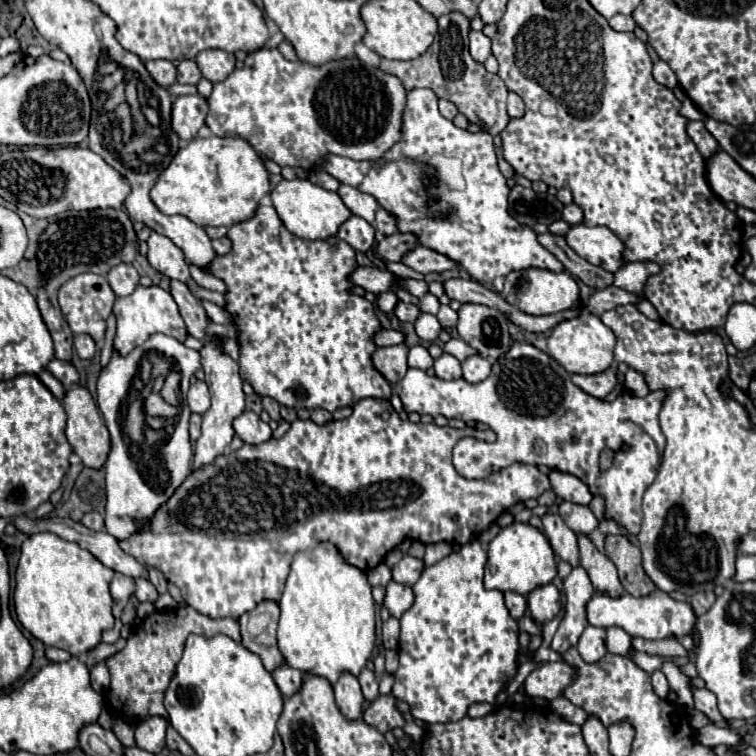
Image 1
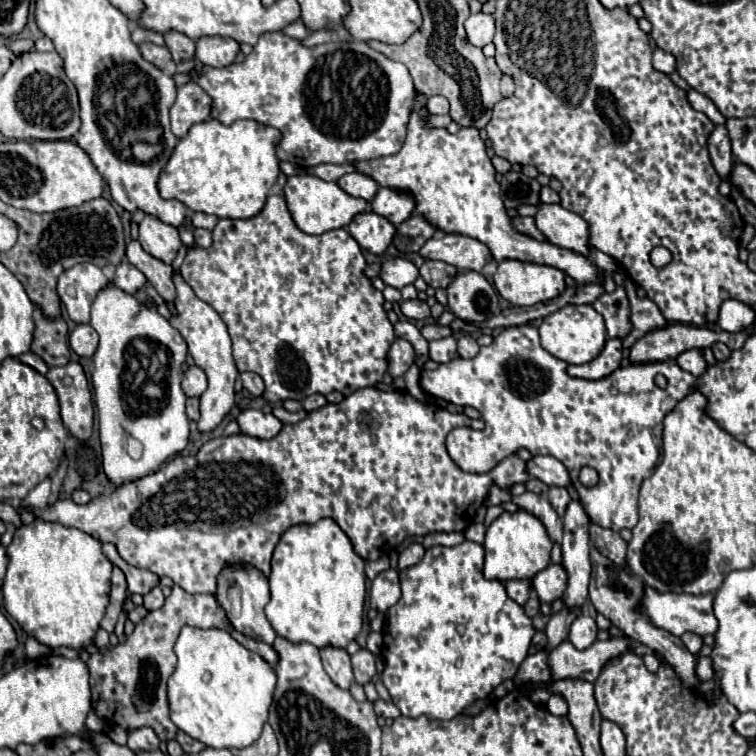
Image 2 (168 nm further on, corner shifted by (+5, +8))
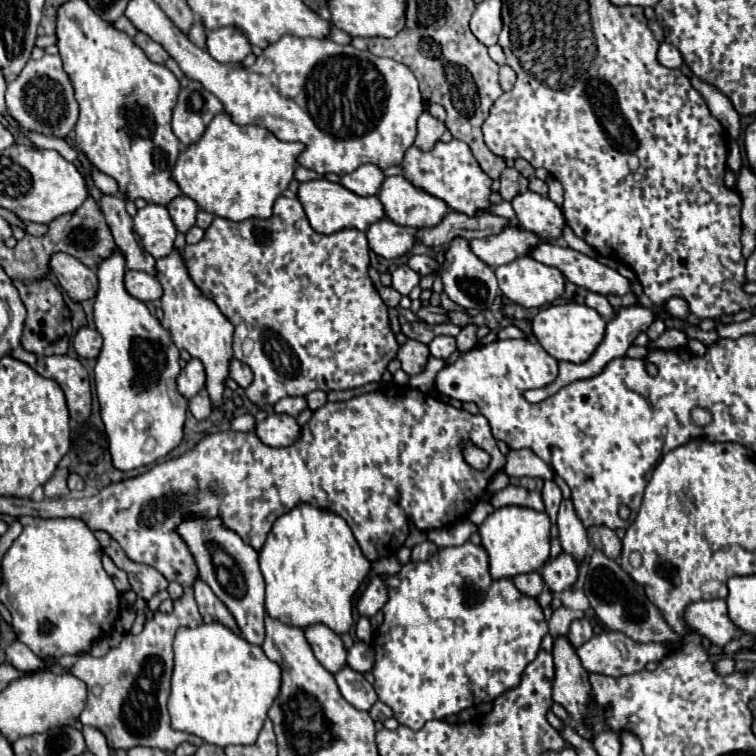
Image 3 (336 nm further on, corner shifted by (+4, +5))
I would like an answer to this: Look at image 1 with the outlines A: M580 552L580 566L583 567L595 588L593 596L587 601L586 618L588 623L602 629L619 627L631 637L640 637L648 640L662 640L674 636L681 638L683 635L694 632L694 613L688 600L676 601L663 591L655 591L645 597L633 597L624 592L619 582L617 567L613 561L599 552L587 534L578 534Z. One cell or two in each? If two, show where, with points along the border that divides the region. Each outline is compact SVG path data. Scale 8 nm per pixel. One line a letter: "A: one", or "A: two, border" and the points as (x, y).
A: two, border (595, 592), (603, 591), (612, 596), (624, 592)

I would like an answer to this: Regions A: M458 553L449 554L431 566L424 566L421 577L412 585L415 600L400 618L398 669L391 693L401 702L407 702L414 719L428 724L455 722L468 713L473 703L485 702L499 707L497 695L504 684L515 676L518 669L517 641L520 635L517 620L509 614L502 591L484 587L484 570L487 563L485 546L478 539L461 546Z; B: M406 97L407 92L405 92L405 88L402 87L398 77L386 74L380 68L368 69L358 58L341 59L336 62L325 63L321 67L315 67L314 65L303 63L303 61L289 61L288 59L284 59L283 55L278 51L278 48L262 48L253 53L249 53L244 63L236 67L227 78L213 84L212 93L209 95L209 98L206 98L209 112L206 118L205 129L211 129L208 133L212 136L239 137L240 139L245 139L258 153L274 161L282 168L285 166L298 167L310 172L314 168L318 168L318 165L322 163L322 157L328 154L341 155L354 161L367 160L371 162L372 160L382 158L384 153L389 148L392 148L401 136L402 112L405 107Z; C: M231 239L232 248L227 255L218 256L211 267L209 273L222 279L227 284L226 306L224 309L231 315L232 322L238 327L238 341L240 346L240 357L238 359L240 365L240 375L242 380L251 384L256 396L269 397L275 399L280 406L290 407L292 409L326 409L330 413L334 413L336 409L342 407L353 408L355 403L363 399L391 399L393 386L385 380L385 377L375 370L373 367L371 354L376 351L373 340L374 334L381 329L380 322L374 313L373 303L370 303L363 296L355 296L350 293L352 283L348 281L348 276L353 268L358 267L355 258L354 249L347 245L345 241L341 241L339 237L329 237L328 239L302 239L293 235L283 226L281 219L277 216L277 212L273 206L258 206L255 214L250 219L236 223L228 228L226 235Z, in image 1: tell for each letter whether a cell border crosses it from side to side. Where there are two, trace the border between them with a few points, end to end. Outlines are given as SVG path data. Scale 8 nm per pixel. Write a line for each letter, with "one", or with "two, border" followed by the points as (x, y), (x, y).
A: one
B: one
C: one

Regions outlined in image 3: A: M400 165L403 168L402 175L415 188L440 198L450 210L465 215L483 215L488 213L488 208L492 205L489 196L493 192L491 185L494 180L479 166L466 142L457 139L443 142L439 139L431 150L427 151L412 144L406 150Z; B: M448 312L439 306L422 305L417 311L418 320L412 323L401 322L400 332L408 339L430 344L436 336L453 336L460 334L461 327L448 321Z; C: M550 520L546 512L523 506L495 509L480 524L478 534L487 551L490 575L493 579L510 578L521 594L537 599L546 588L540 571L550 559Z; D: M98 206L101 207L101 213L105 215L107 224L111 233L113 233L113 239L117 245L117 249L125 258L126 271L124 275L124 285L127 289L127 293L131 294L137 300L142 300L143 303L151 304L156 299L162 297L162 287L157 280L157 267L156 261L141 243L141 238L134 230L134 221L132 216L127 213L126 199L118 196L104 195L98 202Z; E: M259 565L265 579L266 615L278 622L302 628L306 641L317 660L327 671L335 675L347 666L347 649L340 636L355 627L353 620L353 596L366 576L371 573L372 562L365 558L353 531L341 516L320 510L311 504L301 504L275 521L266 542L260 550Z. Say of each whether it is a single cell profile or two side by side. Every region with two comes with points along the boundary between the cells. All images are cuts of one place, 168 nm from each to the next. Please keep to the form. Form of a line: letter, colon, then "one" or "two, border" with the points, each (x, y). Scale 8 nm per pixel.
A: one
B: two, border (418, 319), (420, 318), (432, 324), (447, 321)
C: two, border (539, 572), (521, 573), (512, 579)
D: two, border (126, 269), (146, 271), (155, 277)
E: two, border (304, 631), (310, 625), (322, 623), (339, 636)

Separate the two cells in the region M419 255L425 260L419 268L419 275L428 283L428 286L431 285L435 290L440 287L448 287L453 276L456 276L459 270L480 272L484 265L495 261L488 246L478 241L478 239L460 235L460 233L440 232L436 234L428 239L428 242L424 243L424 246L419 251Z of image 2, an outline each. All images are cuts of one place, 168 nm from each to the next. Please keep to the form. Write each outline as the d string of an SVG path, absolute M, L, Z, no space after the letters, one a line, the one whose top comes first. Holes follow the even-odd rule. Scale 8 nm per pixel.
M440 232L428 239L420 249L424 260L433 259L449 263L459 270L482 271L484 265L494 262L492 252L484 243L460 233Z
M433 259L425 260L421 265L419 268L420 277L435 290L440 287L448 287L453 276L456 276L457 271L459 271L457 267L453 267L449 263Z

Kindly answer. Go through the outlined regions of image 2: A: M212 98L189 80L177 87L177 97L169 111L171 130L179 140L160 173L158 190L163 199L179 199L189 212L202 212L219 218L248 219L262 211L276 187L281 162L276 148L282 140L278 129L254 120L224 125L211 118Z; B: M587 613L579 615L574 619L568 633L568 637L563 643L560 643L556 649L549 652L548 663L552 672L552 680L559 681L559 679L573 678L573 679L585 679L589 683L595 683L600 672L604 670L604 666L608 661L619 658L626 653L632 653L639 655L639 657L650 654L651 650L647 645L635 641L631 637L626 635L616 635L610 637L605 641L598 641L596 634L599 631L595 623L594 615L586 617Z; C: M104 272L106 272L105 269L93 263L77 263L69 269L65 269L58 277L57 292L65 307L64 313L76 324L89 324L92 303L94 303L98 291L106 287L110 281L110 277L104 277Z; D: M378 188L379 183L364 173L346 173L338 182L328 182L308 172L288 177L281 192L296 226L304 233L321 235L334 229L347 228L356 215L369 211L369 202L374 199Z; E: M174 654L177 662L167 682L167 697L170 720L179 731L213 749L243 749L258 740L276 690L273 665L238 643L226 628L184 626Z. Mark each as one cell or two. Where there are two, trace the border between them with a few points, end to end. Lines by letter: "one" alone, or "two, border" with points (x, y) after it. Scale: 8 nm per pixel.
A: two, border (210, 118), (196, 122), (186, 134), (178, 139)
B: two, border (567, 637), (580, 649), (586, 648), (594, 640), (597, 640)
C: one
D: two, border (336, 183), (353, 196), (365, 198), (369, 201)
E: one

